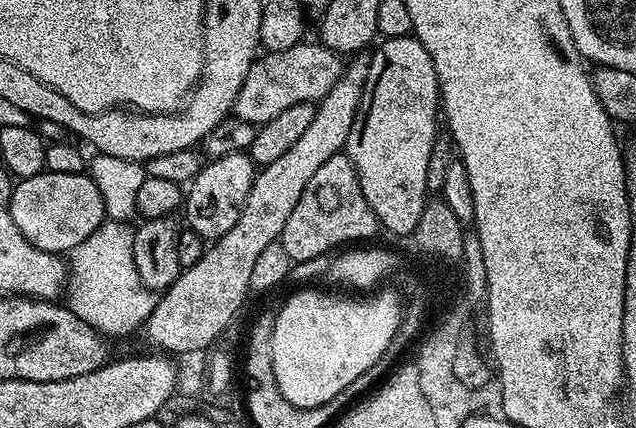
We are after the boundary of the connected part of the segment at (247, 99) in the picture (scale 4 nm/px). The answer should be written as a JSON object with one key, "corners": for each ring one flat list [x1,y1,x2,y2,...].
{"corners":[[301,40,294,48,286,48,286,52,264,52,257,57,238,94,235,117,243,122,263,124,286,112,286,108,319,102,334,88,346,69,341,55,308,41]]}

